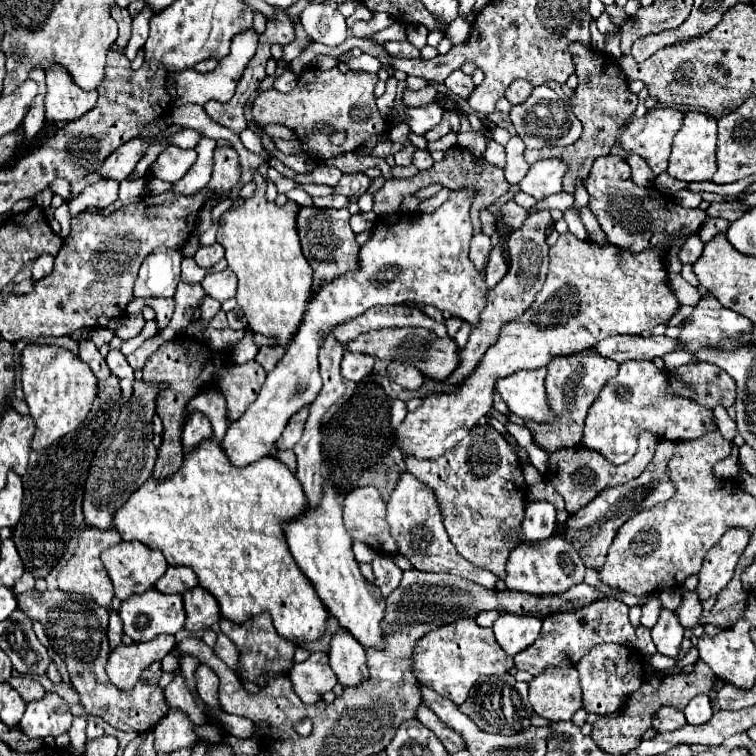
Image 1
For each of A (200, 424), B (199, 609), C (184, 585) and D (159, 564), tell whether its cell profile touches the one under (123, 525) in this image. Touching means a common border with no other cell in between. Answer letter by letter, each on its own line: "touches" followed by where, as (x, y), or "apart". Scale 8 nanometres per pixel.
A: touches (197, 444)
B: touches (214, 598)
C: touches (190, 568)
D: touches (150, 548)

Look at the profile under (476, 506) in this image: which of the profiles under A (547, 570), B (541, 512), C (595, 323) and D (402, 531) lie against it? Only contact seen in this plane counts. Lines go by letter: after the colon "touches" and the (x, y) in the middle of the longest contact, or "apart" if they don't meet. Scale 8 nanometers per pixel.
A: touches (505, 563)
B: touches (521, 520)
C: touches (446, 451)
D: touches (446, 529)

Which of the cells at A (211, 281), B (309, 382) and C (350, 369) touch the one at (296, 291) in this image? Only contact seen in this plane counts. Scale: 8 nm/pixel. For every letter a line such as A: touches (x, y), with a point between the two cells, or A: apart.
A: touches (236, 278)
B: touches (301, 320)
C: apart

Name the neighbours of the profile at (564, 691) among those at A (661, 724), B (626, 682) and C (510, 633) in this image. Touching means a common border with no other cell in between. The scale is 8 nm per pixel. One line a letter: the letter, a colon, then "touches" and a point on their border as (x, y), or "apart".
A: apart
B: touches (579, 685)
C: apart

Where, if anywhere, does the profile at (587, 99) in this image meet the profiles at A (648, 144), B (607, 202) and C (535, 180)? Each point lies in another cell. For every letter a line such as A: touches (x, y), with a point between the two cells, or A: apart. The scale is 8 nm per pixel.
A: touches (619, 133)
B: touches (592, 165)
C: touches (560, 158)

